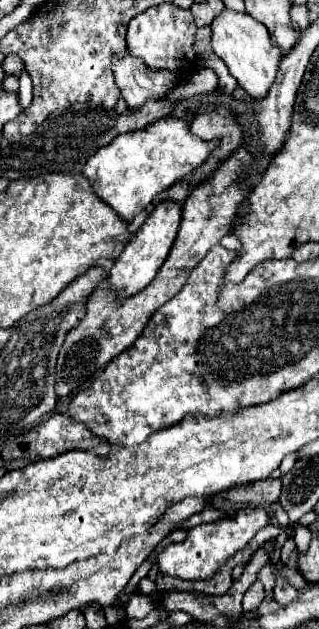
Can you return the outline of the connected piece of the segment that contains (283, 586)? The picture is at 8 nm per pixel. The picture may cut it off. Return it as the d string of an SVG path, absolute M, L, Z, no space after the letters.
M276 571L276 587L274 587L274 599L278 605L288 605L296 599L296 589L282 577L278 577L278 571Z

